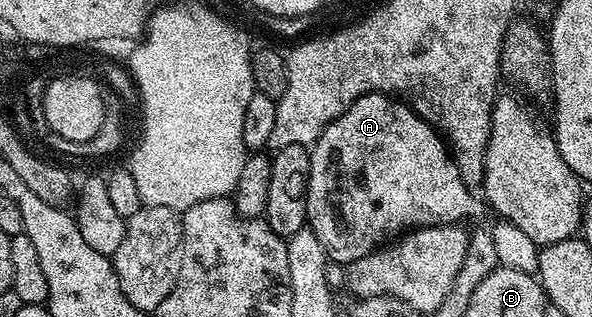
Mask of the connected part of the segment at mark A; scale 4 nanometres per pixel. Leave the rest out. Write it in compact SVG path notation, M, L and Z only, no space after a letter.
M368 93L355 99L351 107L343 111L343 115L339 115L322 131L320 139L316 145L312 146L309 158L311 171L307 187L307 215L309 216L307 225L318 236L319 243L322 244L330 261L340 263L354 261L384 246L390 239L400 238L414 229L425 229L429 225L455 225L464 222L464 217L471 216L477 209L477 201L473 198L476 196L465 186L463 179L459 179L459 167L453 161L441 134L432 125L428 125L414 109L410 109L404 101L384 93Z

